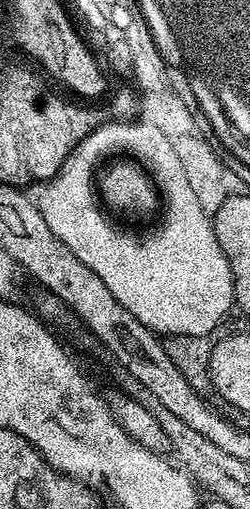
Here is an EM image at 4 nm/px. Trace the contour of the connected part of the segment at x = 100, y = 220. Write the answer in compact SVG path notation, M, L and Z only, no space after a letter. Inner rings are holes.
M152 121L108 122L88 133L88 137L81 139L72 149L60 170L51 179L45 180L42 189L38 197L36 196L36 204L44 221L48 223L48 229L68 249L72 249L72 253L76 253L76 257L80 257L80 261L84 261L84 265L88 265L88 269L92 269L92 273L100 277L100 281L104 281L108 293L112 293L112 297L116 297L120 305L130 307L132 314L143 315L142 324L146 327L160 325L161 336L169 337L179 331L190 332L202 329L204 325L212 325L212 317L220 313L220 309L226 308L228 289L234 286L228 257L224 257L220 241L216 241L211 216L204 209L200 209L196 193L192 193L192 188L188 186L188 177L180 166L180 160L176 157L172 144ZM115 157L125 157L137 163L149 175L157 194L164 197L160 207L162 220L155 227L150 227L147 231L129 231L128 228L113 223L109 219L111 216L100 206L100 199L96 194L98 163L105 164Z

